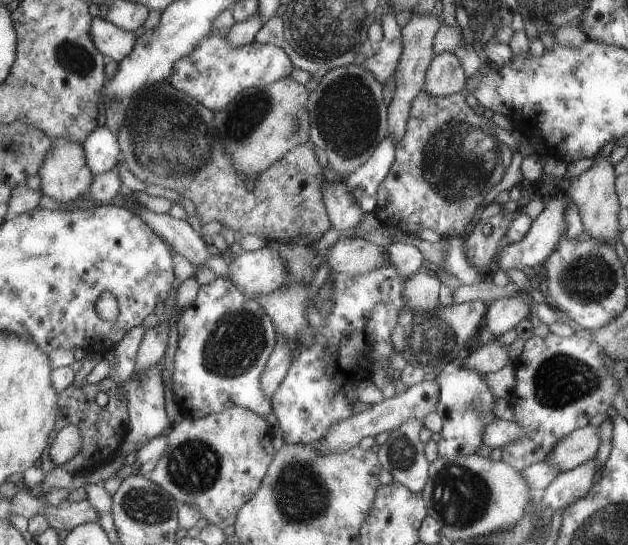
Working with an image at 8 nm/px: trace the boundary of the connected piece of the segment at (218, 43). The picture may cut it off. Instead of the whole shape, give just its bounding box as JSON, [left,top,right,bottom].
[168,32,292,111]

